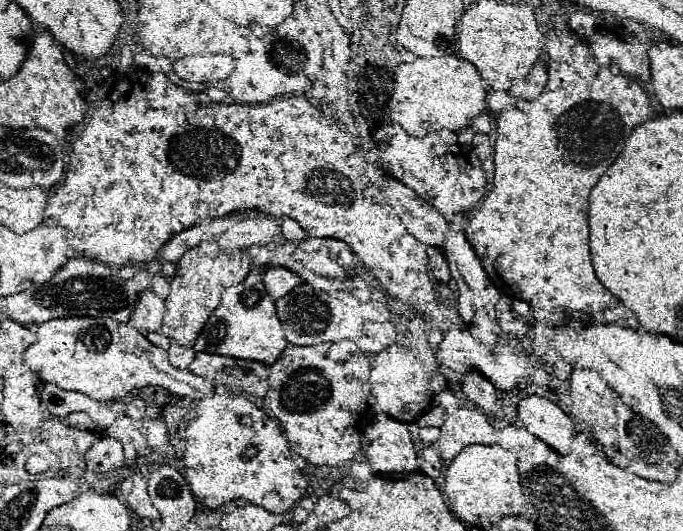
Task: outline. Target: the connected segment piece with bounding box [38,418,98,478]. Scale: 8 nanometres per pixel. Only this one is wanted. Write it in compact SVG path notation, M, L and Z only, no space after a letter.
M62 418L42 420L38 430L40 430L38 438L44 444L48 444L56 454L60 472L74 478L84 476L84 452L94 444L98 434L88 430L78 430L66 424Z

